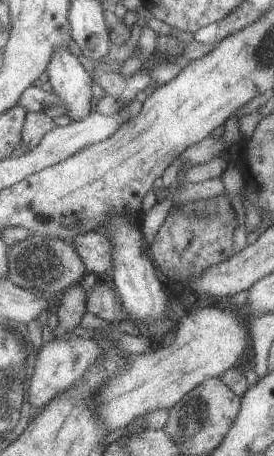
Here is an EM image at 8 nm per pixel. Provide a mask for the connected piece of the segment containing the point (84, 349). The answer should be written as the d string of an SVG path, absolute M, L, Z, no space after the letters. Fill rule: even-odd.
M79 335L65 339L44 341L35 354L35 367L29 382L28 402L36 411L42 408L51 398L72 386L88 367L99 357L101 348L92 338L82 338Z

